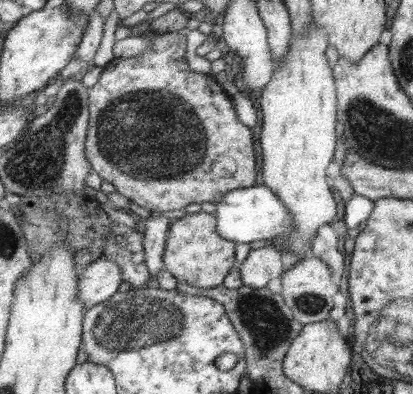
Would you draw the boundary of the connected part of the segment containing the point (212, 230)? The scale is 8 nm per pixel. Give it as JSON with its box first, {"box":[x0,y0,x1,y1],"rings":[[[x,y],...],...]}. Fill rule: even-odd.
{"box":[163,211,237,289],"rings":[[[201,211],[186,213],[170,225],[163,259],[167,271],[173,274],[177,281],[184,281],[195,287],[215,289],[222,286],[228,273],[236,266],[237,243],[221,235],[216,216]]]}

